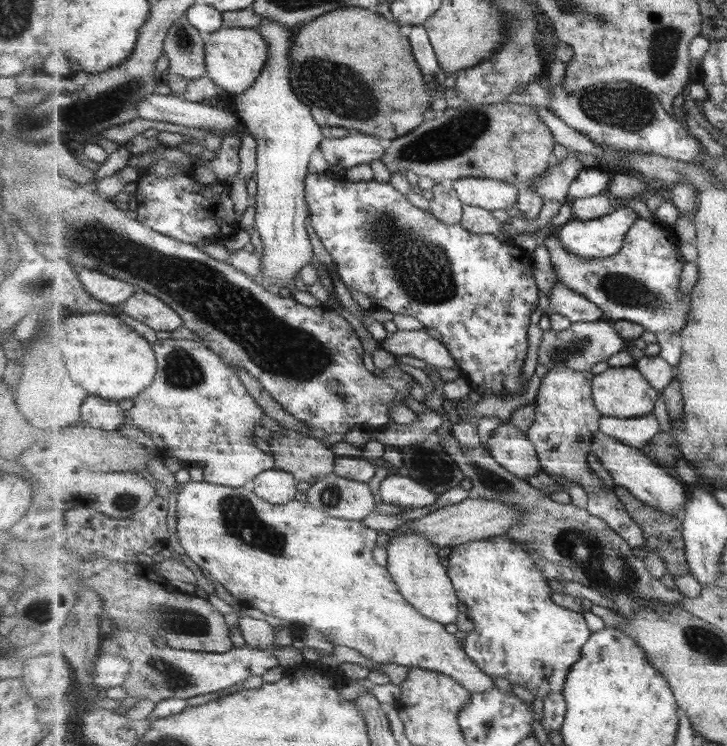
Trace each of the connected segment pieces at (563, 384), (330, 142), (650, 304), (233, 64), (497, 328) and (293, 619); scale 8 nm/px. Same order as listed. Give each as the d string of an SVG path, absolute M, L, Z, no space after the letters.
M559 364L555 365L552 369L548 369L548 372L545 373L541 379L540 387L535 397L537 404L536 413L534 422L528 428L527 436L535 443L543 470L563 476L573 481L575 484L580 485L588 494L587 509L589 514L605 520L605 522L607 522L615 532L618 532L633 548L640 547L644 550L647 553L646 556L643 557L646 567L656 579L660 579L668 573L665 561L658 554L648 552L649 540L644 535L642 526L639 526L639 524L631 518L628 508L617 495L615 486L612 488L612 491L605 491L607 488L603 487L601 478L589 469L589 464L587 463L587 460L589 460L587 454L589 454L589 450L592 450L591 442L594 438L594 434L600 430L600 421L602 418L602 415L596 407L596 402L592 393L593 377L594 375L590 370L575 370L573 367L567 365Z
M354 132L344 138L325 138L320 148L329 165L349 170L358 165L370 165L385 156L387 150L383 150L374 137Z
M637 218L627 233L623 248L613 256L586 261L569 252L555 236L549 234L544 246L550 254L554 273L567 288L586 296L603 312L607 320L630 320L642 324L658 337L677 339L689 320L691 294L680 290L686 264L679 251L672 226Z
M223 27L207 35L205 62L209 77L225 93L238 95L251 88L268 61L269 45L259 28Z
M323 173L309 174L306 179L306 199L309 206L311 226L313 226L332 260L337 264L337 272L345 287L365 293L369 298L372 298L373 307L384 308L393 314L413 316L424 326L435 328L442 336L441 341L447 345L450 353L455 357L458 364L457 368L463 376L472 382L475 391L479 391L485 396L493 394L495 398L503 395L523 394L522 390L527 387L528 381L523 374L523 365L528 357L530 345L528 343L528 330L532 325L532 314L538 309L540 292L537 288L537 282L535 282L535 276L533 276L532 255L529 247L520 246L513 242L502 242L494 234L473 234L462 223L449 225L441 222L441 219L437 219L429 211L413 206L406 196L401 194L399 190L395 190L387 182L377 182L377 180L350 182L345 178L333 180Z
M193 482L185 483L176 495L177 509L176 509L176 533L177 544L179 544L182 556L188 562L199 564L199 567L210 573L216 581L219 582L233 597L245 607L258 609L265 615L274 616L277 619L284 620L292 624L292 627L308 627L309 630L315 630L322 634L325 640L329 641L333 646L345 646L350 649L355 649L363 657L382 664L398 664L406 667L419 667L427 669L428 671L445 674L455 678L464 688L471 691L472 694L485 694L489 690L495 690L495 682L489 674L485 674L477 663L473 662L471 658L465 653L464 644L455 639L455 633L447 632L445 626L439 622L433 621L431 618L426 618L421 614L416 607L412 605L401 594L400 586L394 582L393 575L389 572L387 566L379 566L373 558L373 550L377 546L377 534L379 532L369 526L365 526L363 521L345 520L344 518L337 518L333 515L328 515L325 511L318 509L310 504L307 500L292 500L287 504L273 504L261 498L252 487L233 488L230 486L216 485L210 482Z

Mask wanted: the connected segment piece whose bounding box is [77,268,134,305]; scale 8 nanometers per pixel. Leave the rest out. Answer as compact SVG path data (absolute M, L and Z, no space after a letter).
M80 268L77 272L81 272L79 276L85 290L105 304L120 305L134 295L127 296L123 292L125 282L119 278L111 278L107 274L101 274L100 271L89 270L89 268Z

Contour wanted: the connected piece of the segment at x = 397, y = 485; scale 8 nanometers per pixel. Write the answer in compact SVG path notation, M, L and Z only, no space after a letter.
M409 472L385 477L378 493L381 500L405 508L423 508L439 500L439 494L431 486L419 482Z

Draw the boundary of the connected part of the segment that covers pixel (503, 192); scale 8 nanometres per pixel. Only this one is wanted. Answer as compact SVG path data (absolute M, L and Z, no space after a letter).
M465 178L454 182L454 187L465 205L489 211L516 208L520 186L487 178Z

